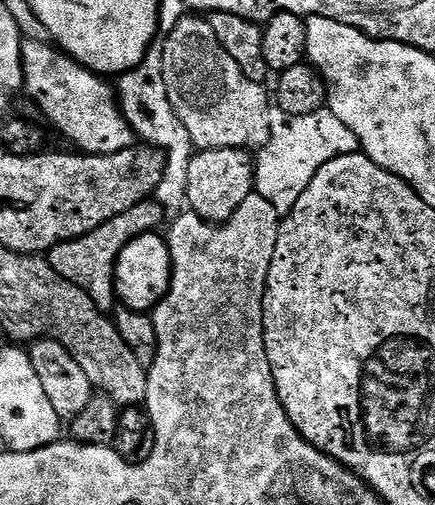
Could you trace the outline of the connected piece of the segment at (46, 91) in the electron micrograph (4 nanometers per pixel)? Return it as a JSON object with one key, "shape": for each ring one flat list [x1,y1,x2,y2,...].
{"shape":[[27,39,23,44,23,85,26,94,31,94,31,99,37,106,43,110,43,115,68,139,71,143,76,143,80,152,88,155,112,155,121,153,129,149,136,142,137,136,131,130,124,117,122,109,119,107,117,91,114,86,111,87,106,78,100,77,93,71,88,71,60,51,58,47,50,45,48,42,37,39]]}

